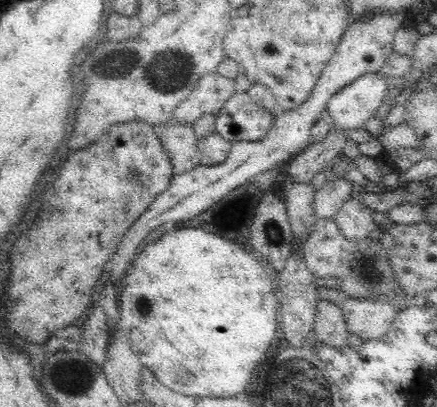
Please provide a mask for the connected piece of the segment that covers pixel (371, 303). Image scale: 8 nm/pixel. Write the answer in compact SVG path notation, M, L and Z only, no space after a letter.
M344 298L341 308L348 333L354 333L363 342L386 335L398 312L390 302L370 298Z

